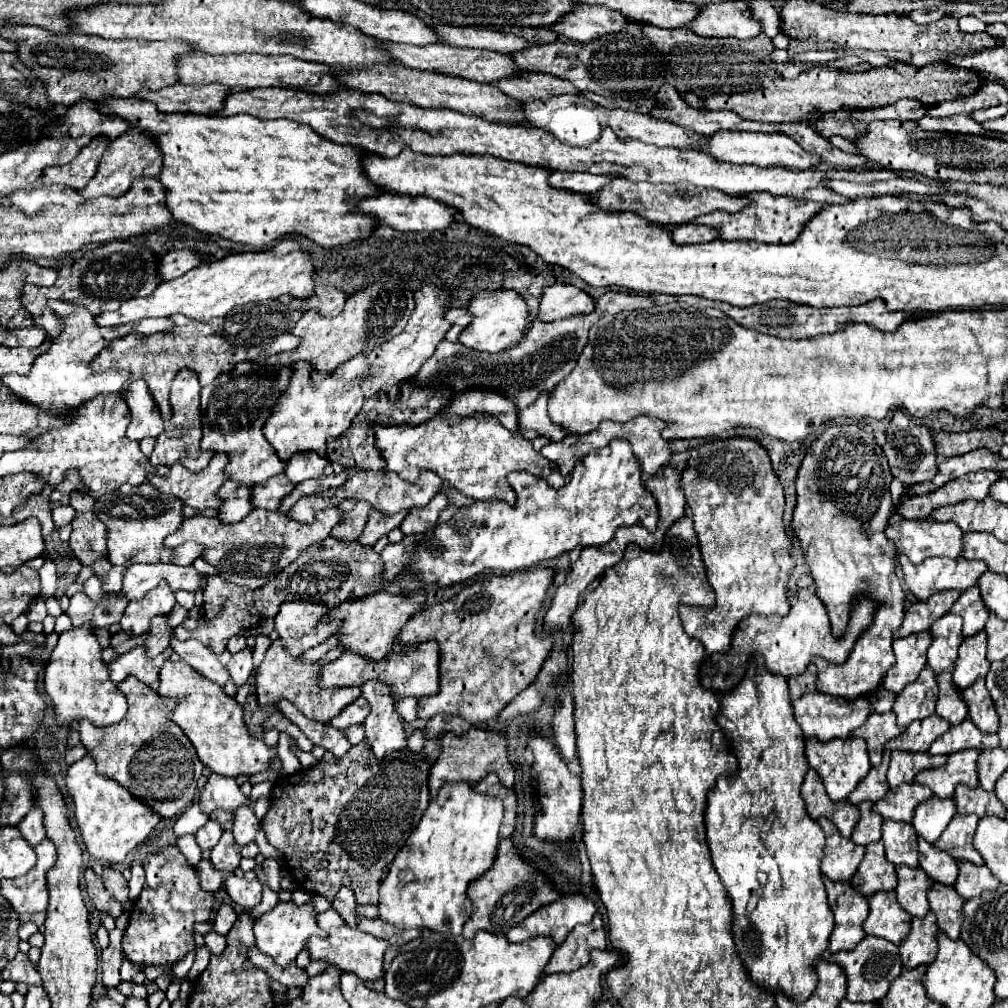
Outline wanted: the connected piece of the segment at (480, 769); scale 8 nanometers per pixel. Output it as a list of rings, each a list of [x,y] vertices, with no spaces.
[[[471,728],[467,734],[461,734],[461,736],[445,732],[443,734],[441,754],[439,754],[439,758],[433,764],[433,770],[429,774],[431,796],[437,796],[439,788],[445,782],[463,780],[463,782],[473,784],[473,782],[481,780],[489,772],[495,772],[499,776],[501,784],[507,786],[507,788],[511,788],[515,784],[515,766],[507,760],[507,738],[505,738],[503,732],[479,730],[479,728]]]

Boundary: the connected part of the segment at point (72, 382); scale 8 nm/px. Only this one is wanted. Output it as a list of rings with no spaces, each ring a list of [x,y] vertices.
[[[49,300],[47,302],[55,314],[63,320],[65,330],[61,336],[57,336],[51,344],[51,348],[41,354],[31,372],[21,376],[21,374],[9,374],[3,376],[3,384],[7,390],[11,390],[13,394],[17,394],[21,400],[27,400],[31,404],[41,406],[43,410],[61,410],[65,406],[81,406],[87,400],[95,398],[97,394],[119,393],[123,388],[123,382],[127,382],[131,378],[129,372],[93,372],[89,368],[89,364],[93,362],[93,358],[113,340],[123,338],[131,332],[133,324],[125,324],[125,326],[101,327],[95,322],[95,316],[79,304],[71,304],[65,300]]]

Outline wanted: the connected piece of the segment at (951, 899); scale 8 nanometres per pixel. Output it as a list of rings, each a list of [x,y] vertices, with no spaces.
[[[935,882],[933,888],[929,890],[929,904],[931,904],[931,912],[935,912],[937,916],[937,926],[949,938],[959,938],[963,924],[961,906],[965,904],[965,900],[957,896],[957,890],[953,886]]]

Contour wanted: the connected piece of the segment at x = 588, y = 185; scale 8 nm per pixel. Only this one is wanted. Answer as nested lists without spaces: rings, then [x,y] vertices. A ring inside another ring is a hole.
[[[553,172],[549,182],[553,188],[593,194],[593,192],[599,192],[609,180],[615,180],[615,178],[619,176],[593,176],[587,172]]]

